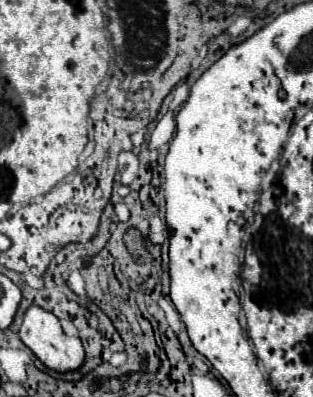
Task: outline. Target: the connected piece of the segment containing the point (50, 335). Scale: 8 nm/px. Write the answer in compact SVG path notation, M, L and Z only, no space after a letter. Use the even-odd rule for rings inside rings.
M31 305L25 311L23 323L21 323L21 329L19 329L19 337L49 369L65 373L65 371L71 371L71 369L77 369L77 367L83 365L85 351L83 351L81 339L79 337L67 337L61 329L59 319L51 311L45 311L39 305Z

